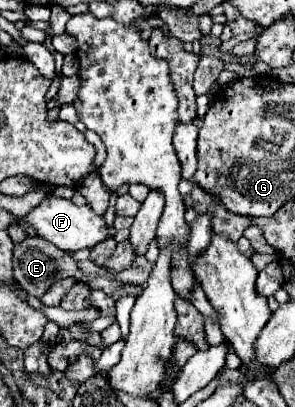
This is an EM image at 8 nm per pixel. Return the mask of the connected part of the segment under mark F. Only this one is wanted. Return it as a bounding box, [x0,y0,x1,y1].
[24,195,108,253]

